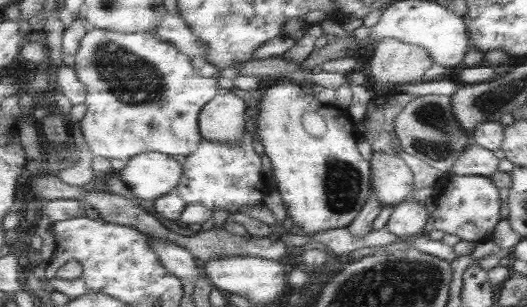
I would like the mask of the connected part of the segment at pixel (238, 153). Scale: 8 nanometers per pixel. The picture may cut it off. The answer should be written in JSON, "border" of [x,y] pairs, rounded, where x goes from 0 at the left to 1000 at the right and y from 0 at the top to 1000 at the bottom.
{"border":[[[467,420],[448,476],[400,466],[383,446],[380,472],[347,531],[347,570],[330,609],[336,635],[355,664],[381,664],[404,687],[423,678],[440,700],[454,694],[455,674],[495,664],[512,629],[507,622],[507,583],[495,560],[491,502],[480,479],[480,440]]]}

